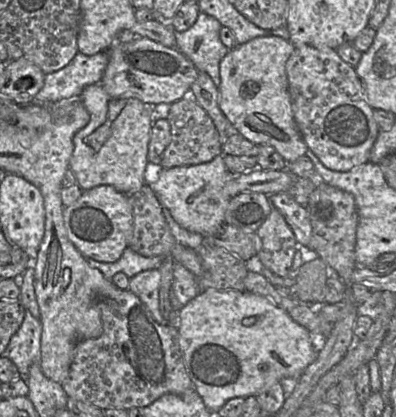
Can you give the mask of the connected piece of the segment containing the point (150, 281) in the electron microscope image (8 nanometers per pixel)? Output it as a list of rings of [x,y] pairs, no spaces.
[[[150,269],[131,277],[129,290],[142,300],[159,324],[168,324],[160,311],[160,285],[160,269]]]

